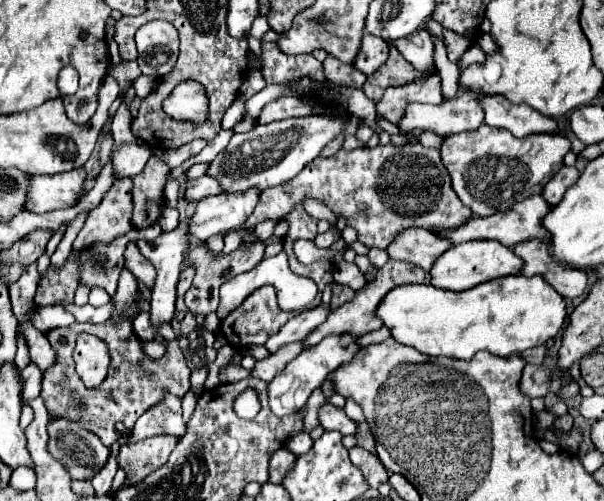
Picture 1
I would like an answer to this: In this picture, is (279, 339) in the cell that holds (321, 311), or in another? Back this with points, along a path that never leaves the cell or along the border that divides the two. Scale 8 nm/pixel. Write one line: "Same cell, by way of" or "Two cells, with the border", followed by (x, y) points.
Same cell, by way of (293, 337)

